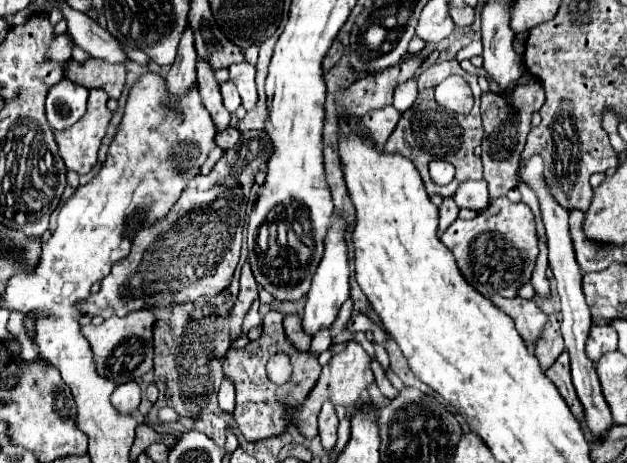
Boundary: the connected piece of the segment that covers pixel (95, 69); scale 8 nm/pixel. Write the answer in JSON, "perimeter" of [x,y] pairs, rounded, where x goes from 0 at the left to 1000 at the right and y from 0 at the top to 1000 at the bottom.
{"perimeter":[[[142,127],[136,136],[110,132],[107,166],[113,166],[113,175],[126,175],[139,192],[155,188],[171,197],[177,214],[190,214],[199,184],[199,140],[177,140],[155,127]]]}

